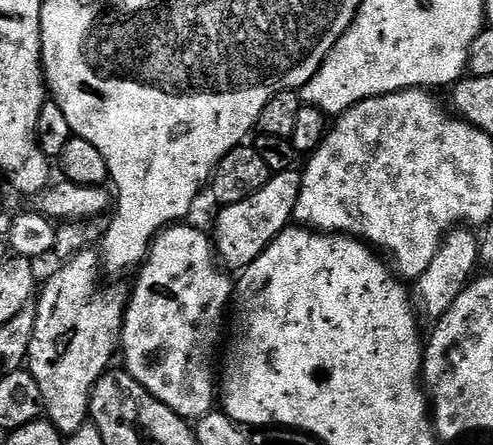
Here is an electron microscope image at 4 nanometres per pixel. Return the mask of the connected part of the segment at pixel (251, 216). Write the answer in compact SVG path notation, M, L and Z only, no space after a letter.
M292 168L272 174L264 187L255 191L255 195L247 195L247 199L239 203L218 208L217 226L211 229L211 236L220 264L226 270L240 271L255 263L255 259L259 259L267 246L294 220L293 212L300 190L301 173Z

